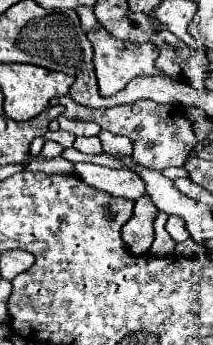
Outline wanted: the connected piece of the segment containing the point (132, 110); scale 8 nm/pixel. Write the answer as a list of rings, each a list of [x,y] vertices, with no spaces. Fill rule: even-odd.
[[[69,96],[59,98],[57,104],[65,106],[63,116],[67,116],[69,120],[95,122],[107,132],[131,138],[133,140],[133,160],[151,170],[163,170],[167,166],[185,164],[191,148],[197,144],[197,134],[193,130],[193,124],[187,118],[185,108],[181,106],[177,108],[169,104],[157,104],[153,100],[137,100],[133,104],[123,104],[123,106],[113,106],[113,108],[87,108],[87,106],[73,102]]]

